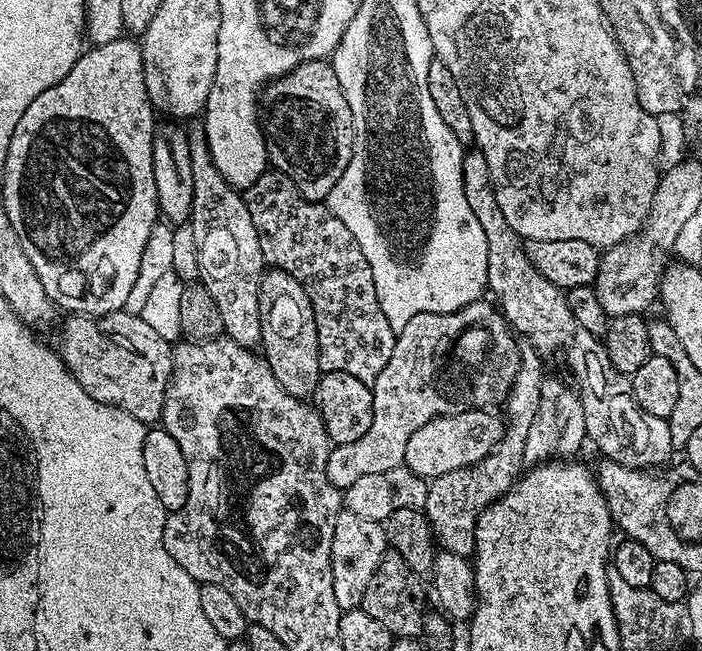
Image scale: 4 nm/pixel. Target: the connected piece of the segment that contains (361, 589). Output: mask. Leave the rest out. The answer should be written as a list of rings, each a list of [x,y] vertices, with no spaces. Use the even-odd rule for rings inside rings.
[[[341,510],[334,522],[334,538],[330,546],[334,602],[338,602],[341,612],[349,612],[350,609],[363,605],[366,586],[370,586],[370,578],[374,578],[374,570],[378,570],[378,562],[382,562],[382,558],[389,550],[381,521],[358,518],[358,514]]]

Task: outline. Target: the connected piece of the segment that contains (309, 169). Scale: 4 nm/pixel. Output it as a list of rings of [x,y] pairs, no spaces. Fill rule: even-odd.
[[[322,59],[299,64],[293,72],[287,72],[285,76],[280,76],[267,85],[262,93],[262,127],[264,138],[268,141],[271,167],[288,175],[297,184],[305,199],[327,201],[330,190],[338,186],[346,166],[350,166],[356,152],[356,120],[331,63]]]

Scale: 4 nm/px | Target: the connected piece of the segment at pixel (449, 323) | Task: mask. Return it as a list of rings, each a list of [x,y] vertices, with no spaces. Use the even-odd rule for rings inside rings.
[[[484,298],[478,299],[458,312],[414,314],[414,318],[410,318],[410,322],[399,329],[390,362],[371,384],[374,418],[370,422],[370,430],[366,430],[366,434],[362,434],[358,442],[333,447],[326,462],[326,474],[336,488],[349,488],[354,486],[354,482],[358,482],[358,478],[369,474],[383,474],[385,470],[394,470],[403,465],[407,443],[418,431],[418,428],[410,426],[410,368],[416,368],[416,362],[428,362],[428,342],[444,342],[448,334],[461,334],[468,328],[487,325],[487,320],[492,316],[493,305],[488,305],[486,301]]]

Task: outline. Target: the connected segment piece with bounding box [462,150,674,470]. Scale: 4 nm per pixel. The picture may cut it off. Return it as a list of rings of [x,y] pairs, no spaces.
[[[478,150],[465,151],[464,161],[462,162],[462,178],[464,179],[464,189],[466,190],[466,203],[470,205],[470,210],[474,210],[474,218],[478,218],[478,223],[482,225],[482,230],[483,232],[486,233],[486,274],[488,275],[488,292],[491,293],[491,295],[493,294],[496,295],[497,301],[495,300],[495,303],[498,305],[498,308],[499,308],[498,303],[500,303],[500,308],[502,311],[504,311],[505,318],[508,319],[505,320],[507,327],[511,328],[513,333],[515,333],[517,337],[522,338],[522,336],[525,336],[525,338],[528,339],[525,340],[527,347],[533,348],[538,353],[538,355],[540,355],[541,358],[548,358],[548,356],[557,356],[557,358],[560,359],[561,362],[564,363],[566,367],[568,367],[568,372],[570,375],[572,375],[572,377],[570,377],[571,383],[574,385],[576,391],[580,393],[580,401],[582,402],[582,418],[586,418],[586,437],[589,441],[591,441],[591,443],[592,440],[594,443],[596,443],[597,450],[601,452],[599,455],[603,457],[603,459],[613,460],[614,462],[618,462],[619,464],[621,464],[622,466],[626,466],[627,468],[638,468],[641,470],[656,470],[659,469],[661,466],[667,465],[669,461],[673,459],[673,457],[671,458],[671,456],[674,455],[672,439],[670,438],[670,426],[668,425],[667,420],[658,418],[658,414],[646,414],[646,410],[642,410],[642,406],[638,406],[638,402],[636,401],[636,399],[634,398],[634,394],[632,393],[631,379],[629,379],[629,377],[622,375],[618,370],[614,370],[614,366],[612,365],[612,363],[610,362],[610,358],[608,357],[608,352],[604,348],[603,339],[601,339],[601,337],[599,336],[595,336],[594,334],[590,334],[590,330],[585,330],[583,326],[578,326],[578,318],[574,318],[574,314],[570,310],[570,306],[568,305],[568,297],[566,295],[565,289],[559,288],[558,286],[554,286],[554,282],[546,282],[546,278],[542,278],[542,274],[538,274],[538,270],[534,270],[534,262],[530,262],[530,258],[528,257],[528,255],[526,254],[526,250],[524,249],[525,241],[521,240],[520,235],[517,234],[516,231],[514,231],[514,229],[510,227],[510,222],[506,222],[506,217],[502,215],[502,209],[498,207],[498,194],[494,194],[494,182],[490,178],[490,166],[489,164],[487,164],[486,158],[483,156],[483,154],[480,153],[480,151]]]

